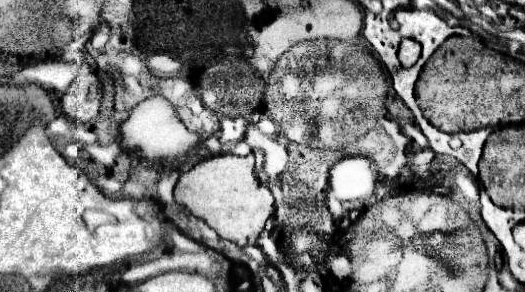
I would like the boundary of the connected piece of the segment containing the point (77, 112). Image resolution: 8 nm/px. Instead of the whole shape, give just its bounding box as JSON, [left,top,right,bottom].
[62,64,100,122]

